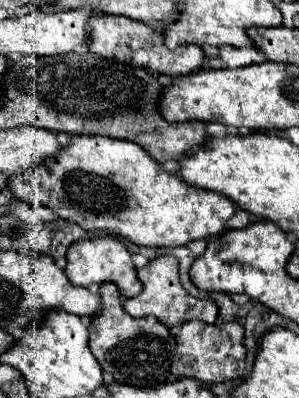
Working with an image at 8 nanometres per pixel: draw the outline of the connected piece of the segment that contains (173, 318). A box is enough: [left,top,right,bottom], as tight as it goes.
[125,255,219,331]

